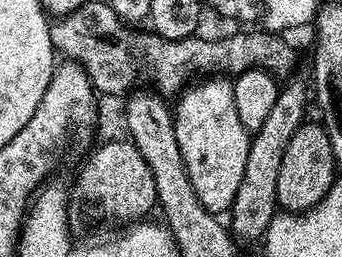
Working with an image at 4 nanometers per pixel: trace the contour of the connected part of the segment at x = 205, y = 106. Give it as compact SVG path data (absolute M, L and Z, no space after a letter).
M210 75L194 84L183 88L177 98L178 106L175 104L172 109L176 143L180 143L180 155L184 158L184 167L188 167L188 179L192 179L192 187L196 190L200 203L204 203L204 207L208 207L210 213L226 215L229 214L236 199L240 179L244 179L244 166L248 163L248 147L252 133L244 127L240 116L236 113L233 84L225 76Z

